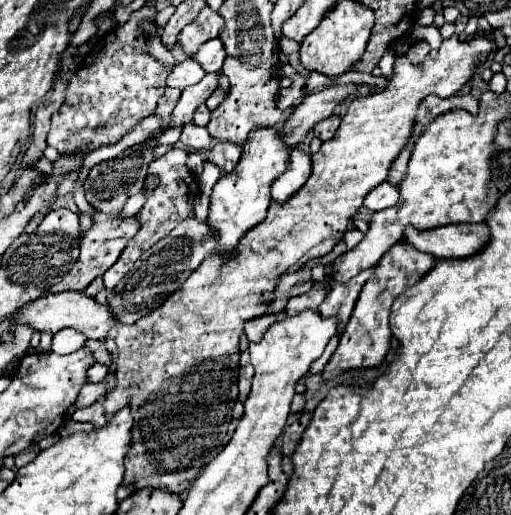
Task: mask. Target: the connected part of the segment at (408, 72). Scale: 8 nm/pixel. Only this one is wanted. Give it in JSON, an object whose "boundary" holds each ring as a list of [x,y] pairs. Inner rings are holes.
{"boundary":[[[453,36],[443,40],[437,58],[427,56],[421,66],[415,66],[407,56],[399,56],[395,60],[395,74],[385,90],[355,98],[349,104],[335,136],[329,142],[323,142],[321,150],[313,154],[313,174],[309,180],[285,204],[271,204],[267,218],[241,238],[237,246],[239,252],[231,256],[211,254],[205,258],[197,272],[193,272],[185,284],[181,284],[181,288],[161,304],[161,308],[135,322],[133,328],[139,328],[139,332],[129,336],[129,346],[119,346],[119,358],[115,362],[115,366],[119,366],[117,388],[103,398],[107,420],[113,418],[123,406],[131,408],[131,416],[135,420],[135,442],[125,458],[125,482],[135,482],[137,488],[167,488],[173,494],[183,494],[191,488],[205,464],[213,460],[213,456],[217,456],[231,438],[229,424],[233,420],[231,412],[237,402],[239,338],[245,322],[265,312],[265,304],[273,300],[273,290],[283,274],[299,270],[311,258],[329,254],[335,244],[343,240],[357,210],[363,206],[363,198],[369,194],[369,190],[385,182],[389,164],[393,164],[393,160],[409,144],[421,100],[429,94],[439,94],[441,98],[455,95],[473,80],[475,70],[493,50],[495,42],[487,36],[467,40]]]}

